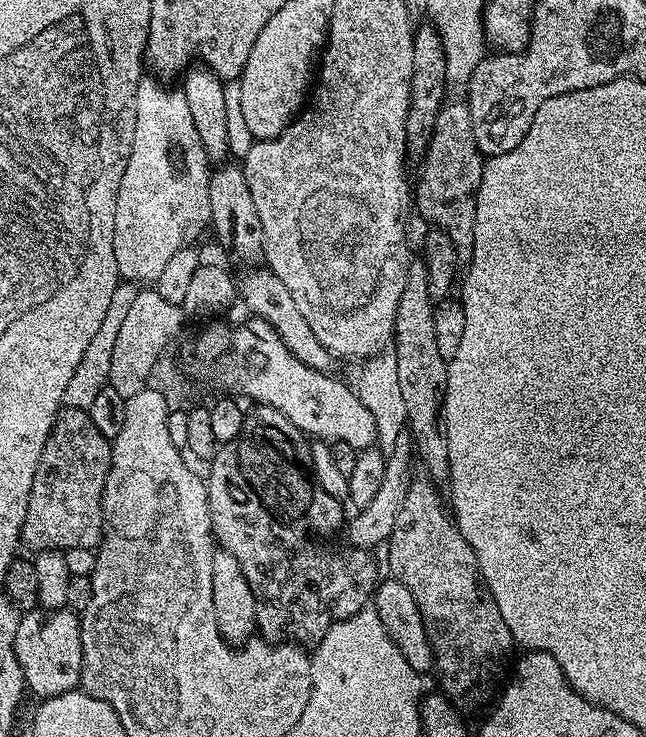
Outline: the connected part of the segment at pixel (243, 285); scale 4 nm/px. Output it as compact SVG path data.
M271 269L254 270L242 280L240 278L238 294L241 302L243 300L247 308L252 312L251 315L271 325L275 332L279 334L283 344L291 350L291 353L299 361L317 372L325 372L331 369L332 360L334 361L333 353L322 347L318 342L317 336L310 330L310 324L299 313L298 306L295 305L294 298L290 295L290 290L283 285L282 280L274 275Z

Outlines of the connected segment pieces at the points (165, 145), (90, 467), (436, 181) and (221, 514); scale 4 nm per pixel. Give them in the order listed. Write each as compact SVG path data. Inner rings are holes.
M148 78L141 79L136 95L132 153L122 174L114 218L114 258L121 277L128 282L155 282L171 256L195 245L195 240L203 234L204 228L206 232L211 222L210 161L202 146L202 138L198 138L198 130L194 130L194 118L190 118L190 106L186 106L183 91L171 92L168 88L159 88Z
M64 408L59 413L52 427L52 432L46 438L46 446L42 450L42 458L38 470L34 474L34 482L30 486L30 498L26 506L26 518L24 525L20 531L21 541L35 550L67 550L70 548L90 548L93 550L99 549L106 535L106 521L104 518L104 487L106 486L106 478L108 471L112 469L112 446L105 436L98 434L98 426L94 426L94 422L89 418L87 411L81 408Z
M463 99L445 103L438 114L430 146L426 146L424 159L419 161L420 177L414 180L414 208L433 228L442 228L450 234L456 247L456 259L467 262L474 255L474 222L476 221L476 195L484 183L485 157L474 142L470 110Z
M267 406L253 409L245 415L242 434L217 447L208 476L206 472L212 530L219 547L238 558L242 574L246 574L246 582L254 590L259 635L269 642L315 646L333 624L369 607L378 583L376 564L365 549L353 546L346 547L345 552L316 552L308 536L332 536L339 528L341 531L346 520L345 505L318 486L312 473L309 437L278 410Z

